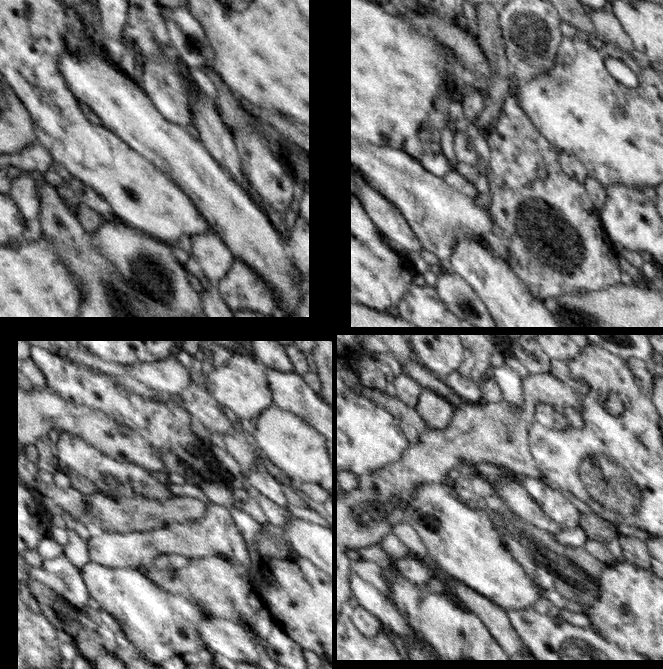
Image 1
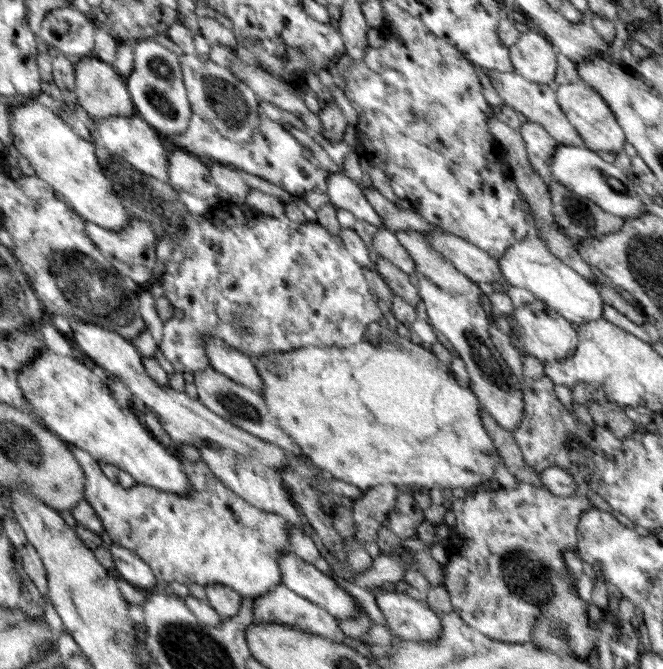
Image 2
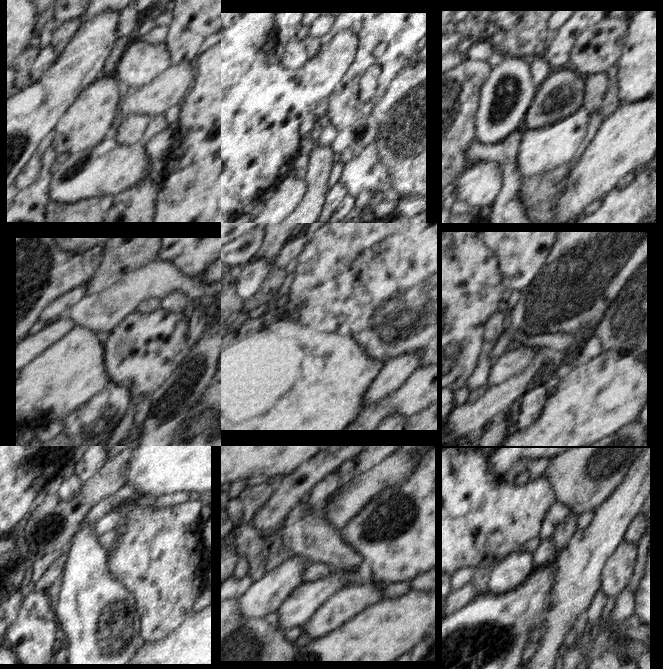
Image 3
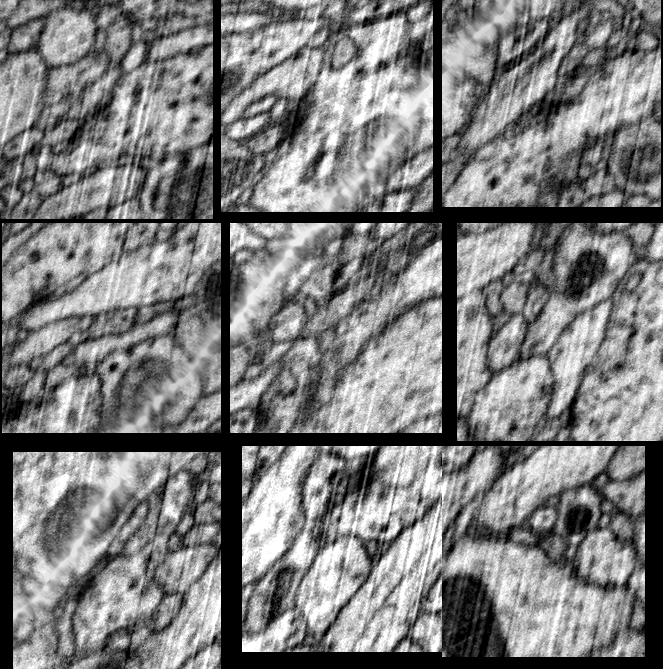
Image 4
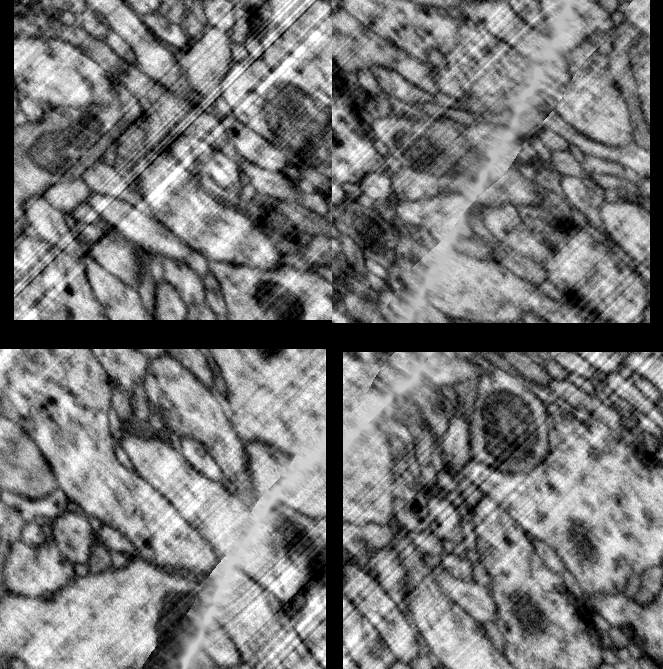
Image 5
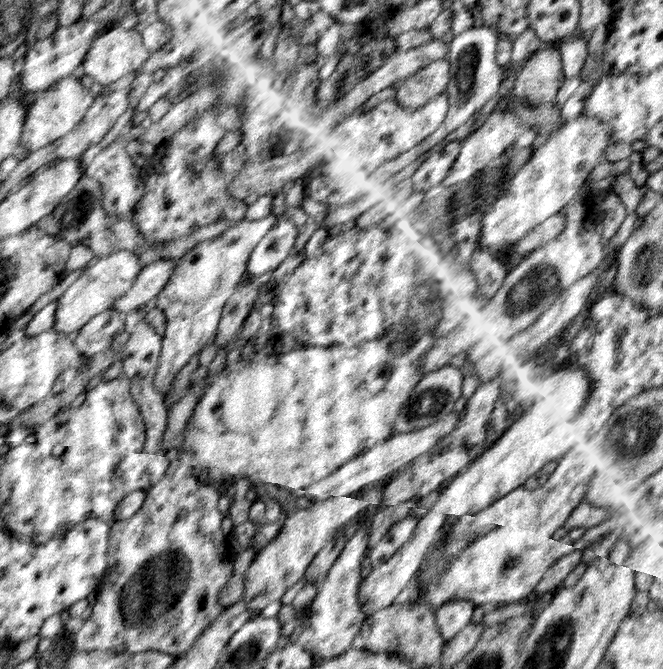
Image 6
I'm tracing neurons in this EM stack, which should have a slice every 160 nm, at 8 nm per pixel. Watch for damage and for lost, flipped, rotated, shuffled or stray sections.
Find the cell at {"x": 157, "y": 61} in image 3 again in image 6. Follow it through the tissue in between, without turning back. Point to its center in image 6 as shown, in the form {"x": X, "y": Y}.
{"x": 115, "y": 53}

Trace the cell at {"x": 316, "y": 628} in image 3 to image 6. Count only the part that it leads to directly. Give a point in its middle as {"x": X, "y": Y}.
{"x": 410, "y": 629}

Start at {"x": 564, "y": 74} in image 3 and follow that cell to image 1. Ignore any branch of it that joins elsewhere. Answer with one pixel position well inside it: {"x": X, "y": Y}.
{"x": 435, "y": 412}

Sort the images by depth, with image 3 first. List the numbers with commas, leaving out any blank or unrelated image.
3, 2, 6, 1, 5, 4

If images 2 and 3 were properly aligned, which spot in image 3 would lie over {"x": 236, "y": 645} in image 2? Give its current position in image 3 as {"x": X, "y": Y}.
{"x": 418, "y": 636}

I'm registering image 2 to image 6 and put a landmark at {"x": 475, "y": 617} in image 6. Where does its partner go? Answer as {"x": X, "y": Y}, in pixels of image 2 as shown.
{"x": 208, "y": 607}

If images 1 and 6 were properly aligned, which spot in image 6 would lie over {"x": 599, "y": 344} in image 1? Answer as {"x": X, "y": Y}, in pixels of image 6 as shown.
{"x": 378, "y": 9}

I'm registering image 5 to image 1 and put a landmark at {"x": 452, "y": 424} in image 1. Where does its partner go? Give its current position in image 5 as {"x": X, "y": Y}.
{"x": 143, "y": 64}

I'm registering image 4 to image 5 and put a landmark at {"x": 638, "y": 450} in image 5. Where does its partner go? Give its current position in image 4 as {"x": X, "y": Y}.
{"x": 15, "y": 410}

